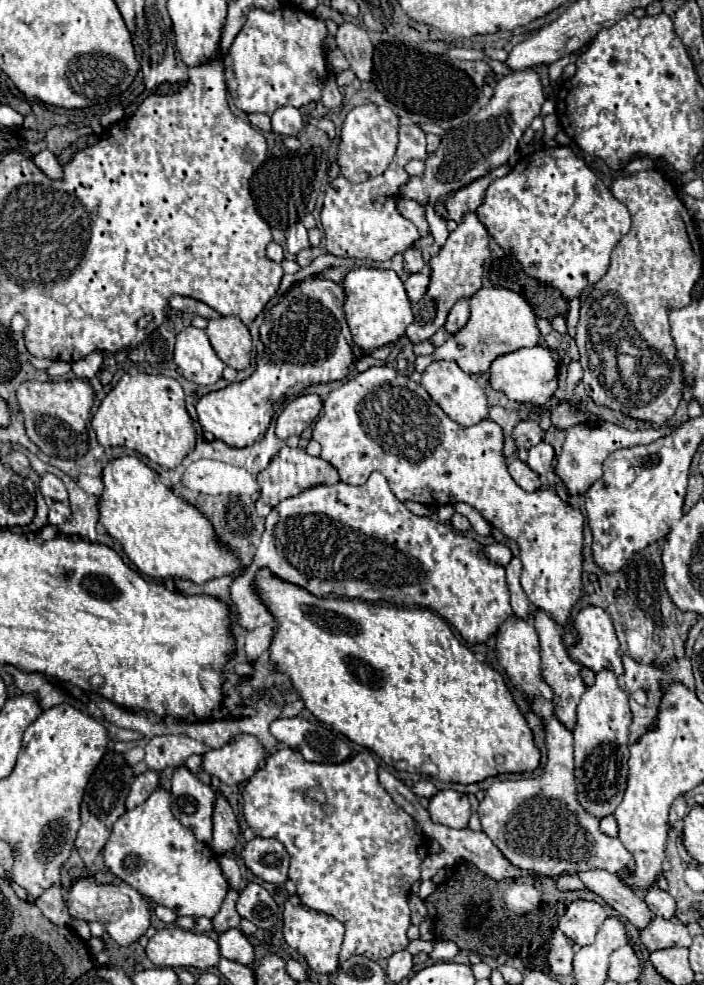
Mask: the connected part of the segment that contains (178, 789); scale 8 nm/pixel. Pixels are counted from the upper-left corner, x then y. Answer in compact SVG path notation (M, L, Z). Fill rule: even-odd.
M178 767L172 777L170 793L170 809L174 817L188 827L200 843L210 845L212 809L216 801L216 791L212 785L202 783L186 767Z

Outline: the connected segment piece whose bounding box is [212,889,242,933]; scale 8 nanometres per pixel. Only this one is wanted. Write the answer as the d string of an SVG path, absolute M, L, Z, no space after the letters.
M230 889L230 891L228 891L228 895L226 895L222 907L220 907L220 911L218 911L216 917L212 919L216 933L224 933L224 931L228 931L228 929L232 929L232 927L240 927L242 917L240 917L238 911L236 911L238 895L240 895L240 889Z

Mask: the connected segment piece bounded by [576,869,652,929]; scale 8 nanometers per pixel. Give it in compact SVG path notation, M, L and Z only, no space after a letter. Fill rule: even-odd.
M604 869L580 871L576 873L580 881L596 895L600 895L610 907L614 907L624 919L628 919L636 929L644 929L652 921L652 911L632 889L620 885L620 879Z

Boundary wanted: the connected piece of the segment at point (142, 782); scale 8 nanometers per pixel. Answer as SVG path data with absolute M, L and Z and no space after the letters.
M146 771L146 773L138 775L130 787L130 795L126 799L126 809L134 809L136 805L144 803L156 787L158 787L158 773L156 771Z

